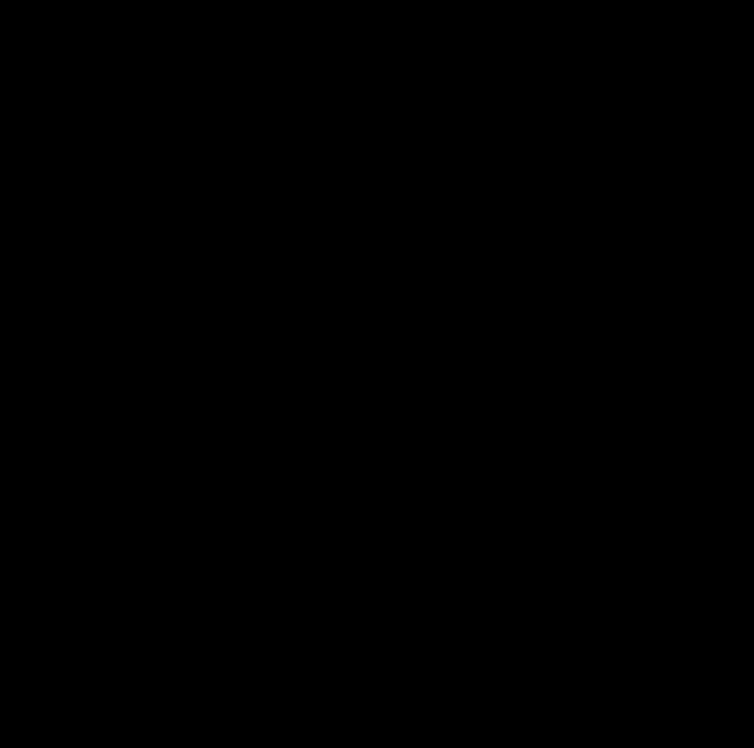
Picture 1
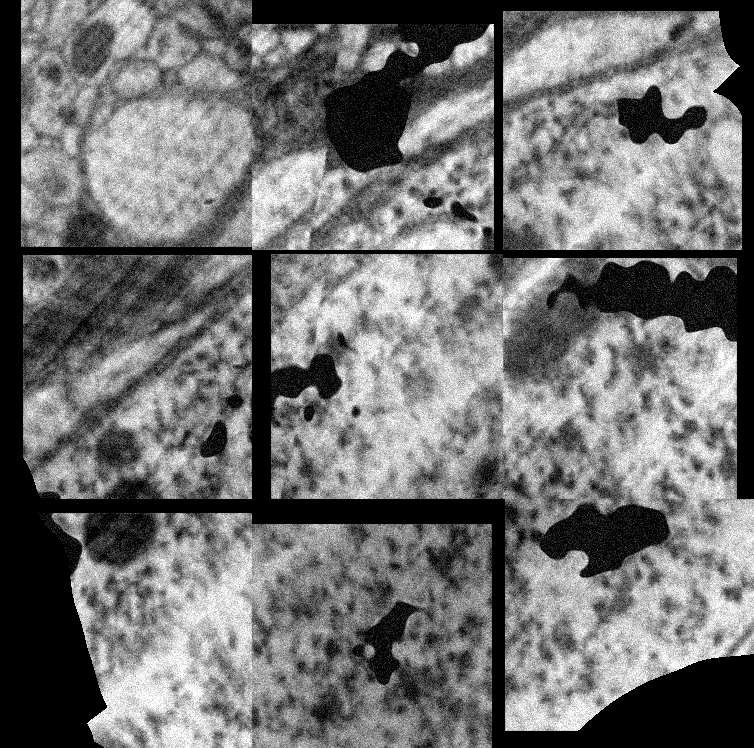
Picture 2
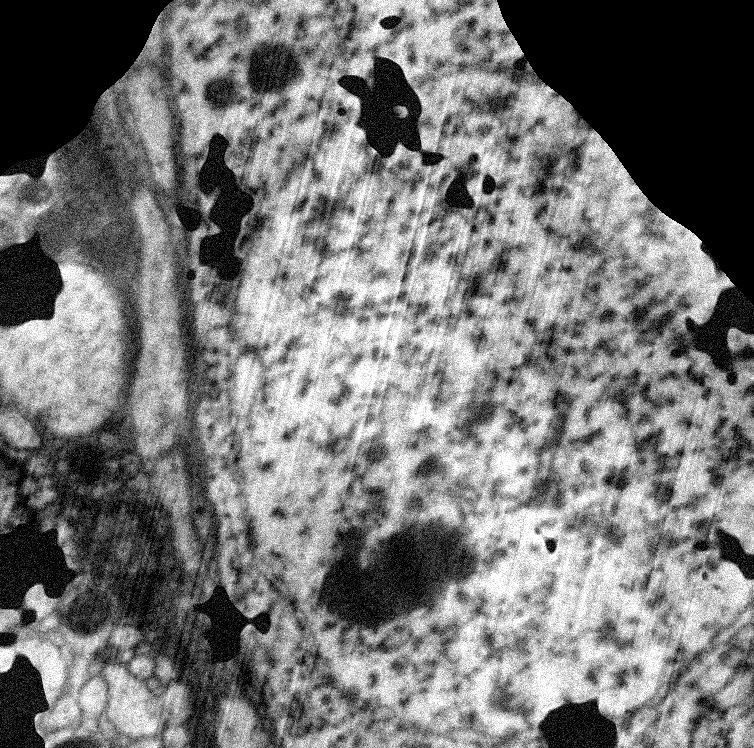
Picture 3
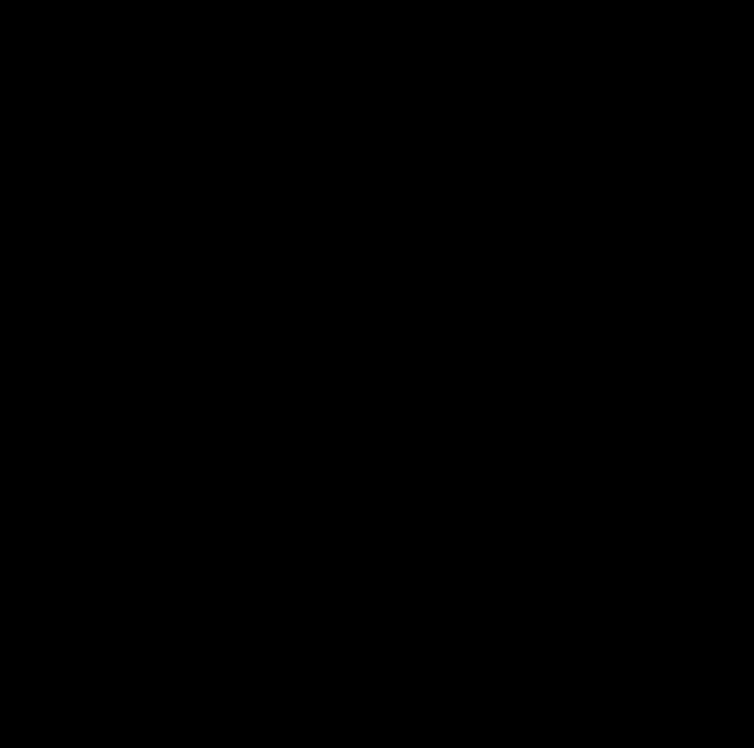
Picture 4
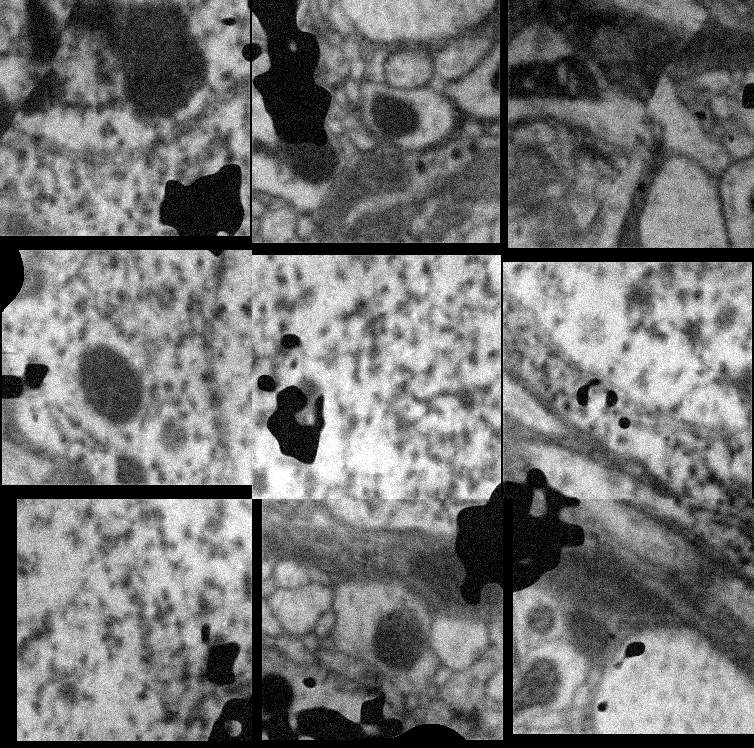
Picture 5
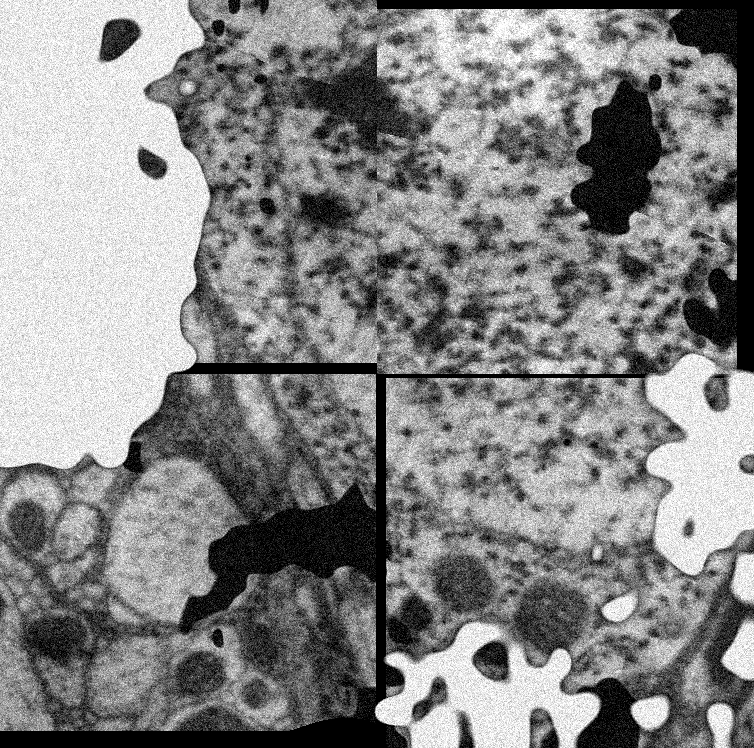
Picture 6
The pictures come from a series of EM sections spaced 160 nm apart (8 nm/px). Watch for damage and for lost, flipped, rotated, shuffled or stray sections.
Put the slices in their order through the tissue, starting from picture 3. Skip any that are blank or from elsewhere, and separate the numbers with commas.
3, 2, 5, 6

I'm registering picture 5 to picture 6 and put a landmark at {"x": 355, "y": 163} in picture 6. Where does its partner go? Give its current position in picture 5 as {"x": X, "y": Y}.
{"x": 82, "y": 57}

